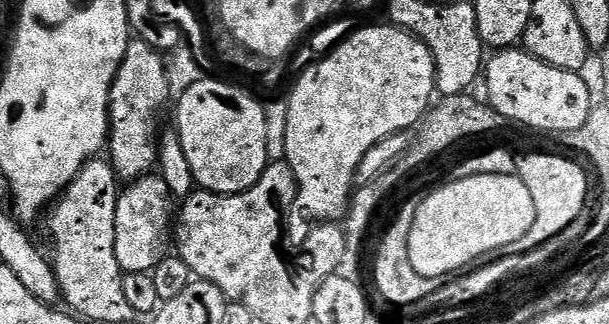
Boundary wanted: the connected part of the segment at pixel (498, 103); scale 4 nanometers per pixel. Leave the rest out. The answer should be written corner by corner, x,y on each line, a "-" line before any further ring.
522,48
492,53
485,62
485,82
486,78
486,101
511,124
520,122
535,130
569,136
589,120
593,109
593,99
579,72
553,68

